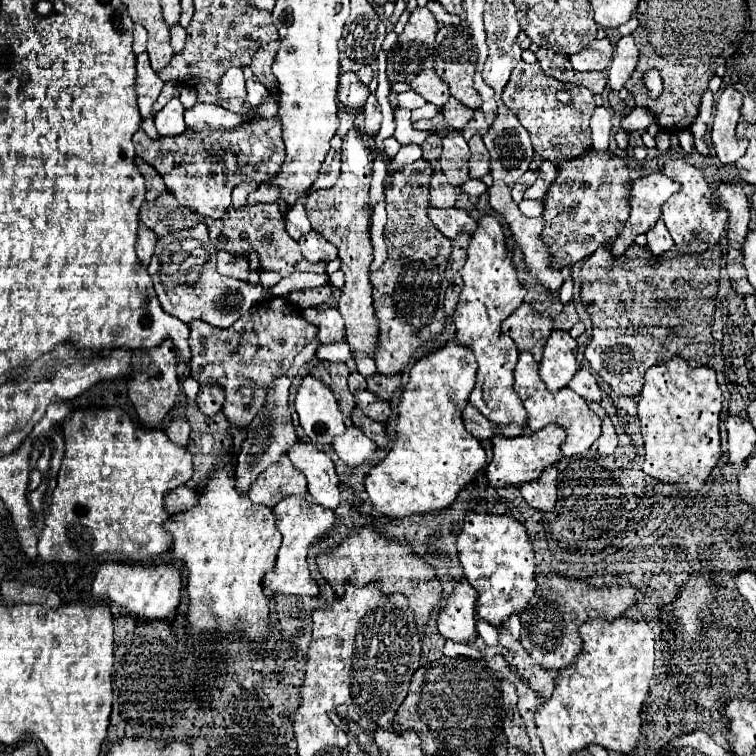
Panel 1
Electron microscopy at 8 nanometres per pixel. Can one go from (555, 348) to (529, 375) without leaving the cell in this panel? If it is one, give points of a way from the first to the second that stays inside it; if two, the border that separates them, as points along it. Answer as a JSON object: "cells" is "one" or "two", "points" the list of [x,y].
{"cells":"two","points":[[539,363],[539,376],[549,389],[549,392],[555,393],[568,387]]}

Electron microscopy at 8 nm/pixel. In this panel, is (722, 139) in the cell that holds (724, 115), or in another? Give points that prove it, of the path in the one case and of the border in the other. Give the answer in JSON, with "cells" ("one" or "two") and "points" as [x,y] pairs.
{"cells":"one","points":[[723,127]]}

